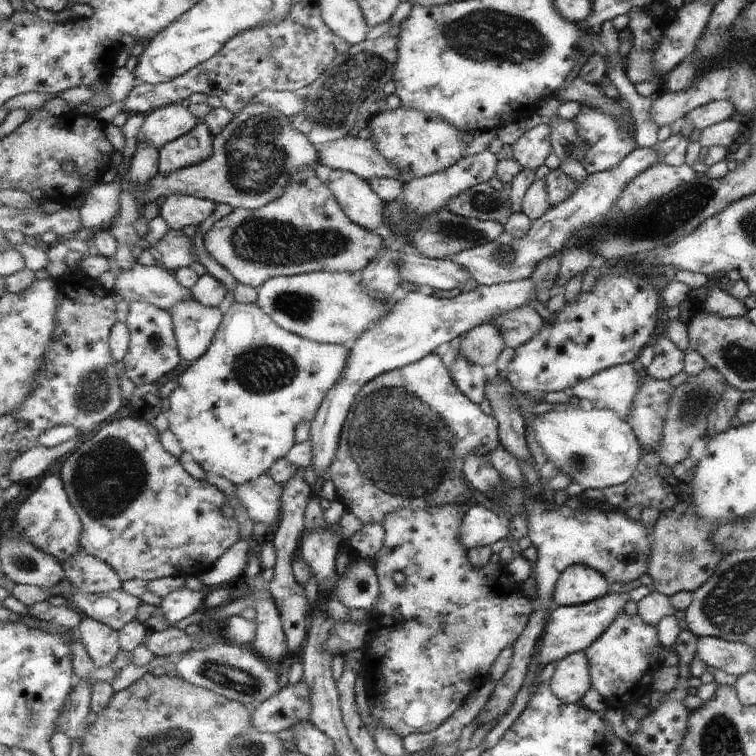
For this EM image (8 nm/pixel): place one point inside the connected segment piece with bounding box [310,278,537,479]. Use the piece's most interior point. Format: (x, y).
(417, 323)

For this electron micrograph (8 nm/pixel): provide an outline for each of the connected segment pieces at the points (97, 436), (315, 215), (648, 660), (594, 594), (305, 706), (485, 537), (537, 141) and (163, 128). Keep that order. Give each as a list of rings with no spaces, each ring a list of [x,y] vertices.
[[[143,417],[114,418],[96,431],[92,438],[85,441],[75,454],[70,454],[62,466],[60,477],[66,486],[69,500],[78,512],[83,525],[83,532],[81,534],[82,548],[89,554],[104,560],[109,566],[112,566],[123,582],[130,581],[131,579],[143,579],[148,581],[153,580],[153,578],[163,578],[163,576],[182,576],[184,578],[187,575],[201,576],[203,573],[209,571],[216,563],[216,560],[219,560],[227,550],[242,540],[241,530],[239,530],[239,521],[235,516],[223,516],[223,512],[221,512],[223,504],[227,503],[225,494],[223,494],[219,488],[213,486],[213,484],[193,478],[186,467],[182,465],[181,458],[175,458],[175,456],[169,454],[169,452],[161,446],[161,442],[159,442],[159,432],[153,427],[152,423]]]
[[[313,167],[297,169],[287,194],[258,209],[236,208],[215,224],[215,260],[248,287],[259,288],[275,277],[331,271],[365,270],[383,251],[386,240],[353,222]]]
[[[623,609],[610,624],[609,629],[588,649],[584,650],[590,660],[592,688],[603,698],[608,708],[625,710],[629,704],[639,702],[641,696],[647,695],[653,690],[655,673],[663,667],[662,646],[656,626],[645,622],[639,613],[633,616]]]
[[[585,565],[569,567],[559,579],[554,590],[556,604],[582,605],[610,594],[609,580],[598,570]]]
[[[306,681],[288,684],[252,710],[253,727],[262,733],[289,730],[298,722],[309,721],[312,706]]]
[[[473,503],[462,524],[461,542],[468,548],[489,546],[510,538],[511,519]]]
[[[546,119],[525,132],[513,145],[512,157],[525,169],[535,170],[545,164],[552,149],[552,130]]]
[[[175,103],[148,113],[136,142],[151,143],[160,150],[168,142],[189,134],[202,122],[203,120],[191,114],[186,103]]]

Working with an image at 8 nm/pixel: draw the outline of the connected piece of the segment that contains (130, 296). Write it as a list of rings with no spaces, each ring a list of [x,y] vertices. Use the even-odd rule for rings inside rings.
[[[135,263],[133,268],[126,271],[121,270],[116,278],[116,290],[127,303],[135,301],[146,302],[168,311],[172,306],[180,302],[195,300],[192,292],[180,284],[175,276],[175,272],[172,272],[160,263],[150,266]]]

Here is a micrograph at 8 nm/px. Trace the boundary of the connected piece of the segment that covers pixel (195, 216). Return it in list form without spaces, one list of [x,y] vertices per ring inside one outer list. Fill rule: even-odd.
[[[171,195],[165,197],[160,205],[160,216],[167,222],[171,230],[178,231],[185,226],[199,226],[207,220],[218,203],[199,196]]]

